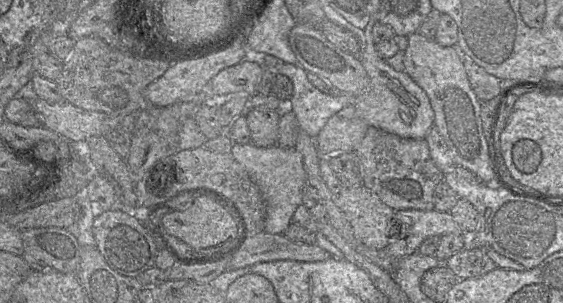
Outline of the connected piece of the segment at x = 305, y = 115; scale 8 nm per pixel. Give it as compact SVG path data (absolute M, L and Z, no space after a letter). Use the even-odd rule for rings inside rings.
M283 63L274 67L276 74L287 76L293 83L289 108L296 116L301 131L311 138L325 126L328 119L352 103L354 97L341 94L332 96L321 92L307 78L307 71L300 65Z

